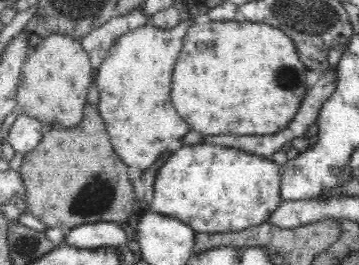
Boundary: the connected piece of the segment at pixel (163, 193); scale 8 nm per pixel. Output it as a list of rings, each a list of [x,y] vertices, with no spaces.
[[[197,143],[182,145],[172,152],[157,171],[154,198],[149,202],[156,213],[173,216],[190,225],[196,232],[225,233],[246,230],[269,219],[274,210],[282,204],[280,193],[281,169],[269,157],[244,152],[239,148],[228,148],[217,144]]]

